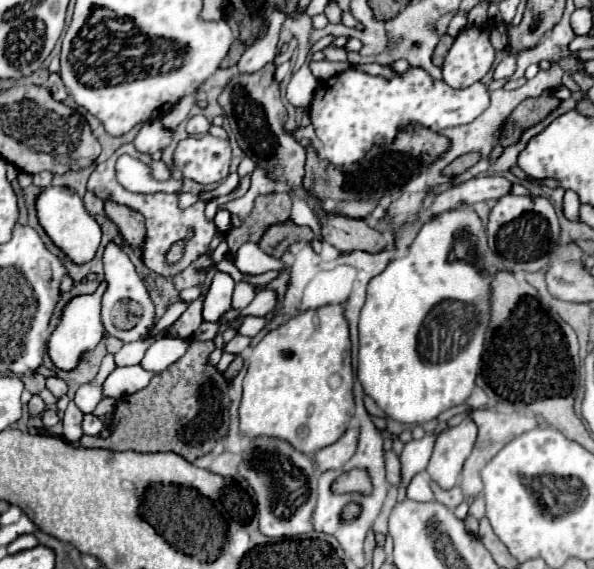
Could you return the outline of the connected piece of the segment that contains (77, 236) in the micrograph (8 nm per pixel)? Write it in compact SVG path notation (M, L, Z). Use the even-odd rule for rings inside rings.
M49 186L49 188L43 188L39 194L37 194L37 200L35 200L35 208L37 208L37 218L39 218L39 224L45 228L45 232L49 234L49 238L77 264L85 264L89 262L99 244L101 244L101 230L99 230L99 224L93 220L93 216L87 214L85 206L83 206L83 200L79 198L79 194L73 190L73 188L67 188L67 186Z

